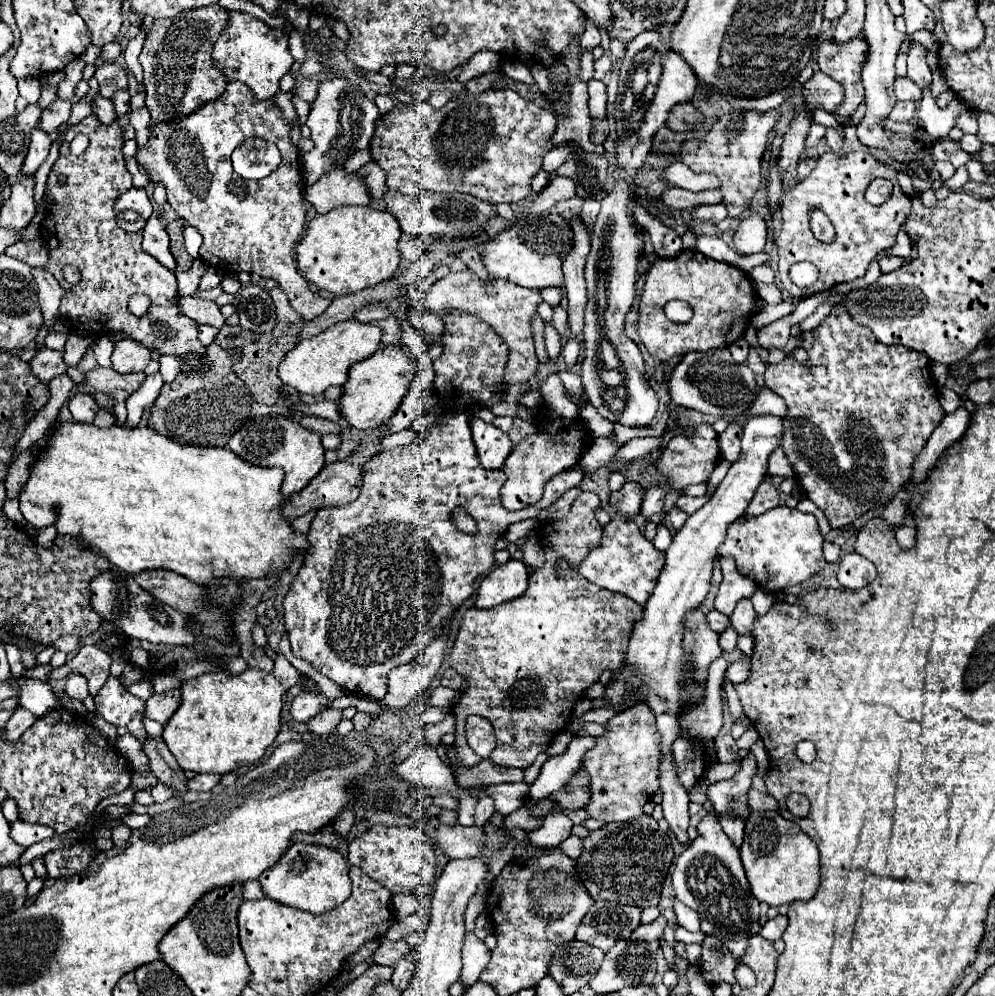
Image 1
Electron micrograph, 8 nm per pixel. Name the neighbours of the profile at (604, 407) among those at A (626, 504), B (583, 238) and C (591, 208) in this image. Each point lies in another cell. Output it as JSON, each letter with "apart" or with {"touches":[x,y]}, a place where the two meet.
{"A":"apart","B":{"touches":[586,290]},"C":{"touches":[596,217]}}

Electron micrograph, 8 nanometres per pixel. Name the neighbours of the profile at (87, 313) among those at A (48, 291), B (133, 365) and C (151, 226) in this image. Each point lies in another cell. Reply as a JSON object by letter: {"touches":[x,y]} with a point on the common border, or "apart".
{"A":{"touches":[59,285]},"B":{"touches":[140,343]},"C":{"touches":[152,255]}}

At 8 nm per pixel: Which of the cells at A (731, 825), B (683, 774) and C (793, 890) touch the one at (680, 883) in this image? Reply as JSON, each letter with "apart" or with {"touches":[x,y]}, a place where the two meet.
{"A":{"touches":[726,833]},"B":"apart","C":{"touches":[747,876]}}

